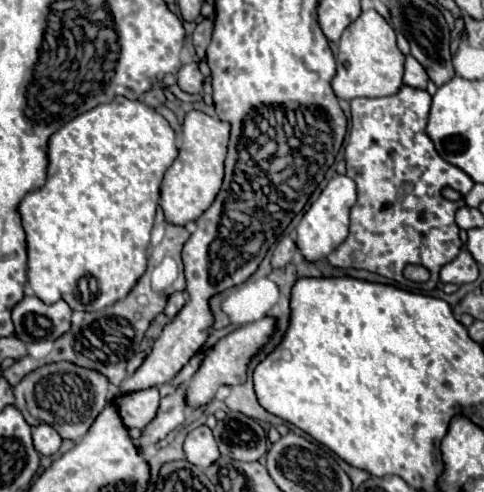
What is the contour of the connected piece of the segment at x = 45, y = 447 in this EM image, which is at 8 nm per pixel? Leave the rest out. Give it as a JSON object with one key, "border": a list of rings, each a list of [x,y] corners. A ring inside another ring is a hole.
{"border":[[[50,425],[32,427],[32,439],[34,439],[34,449],[44,457],[56,455],[62,445],[62,437]]]}

